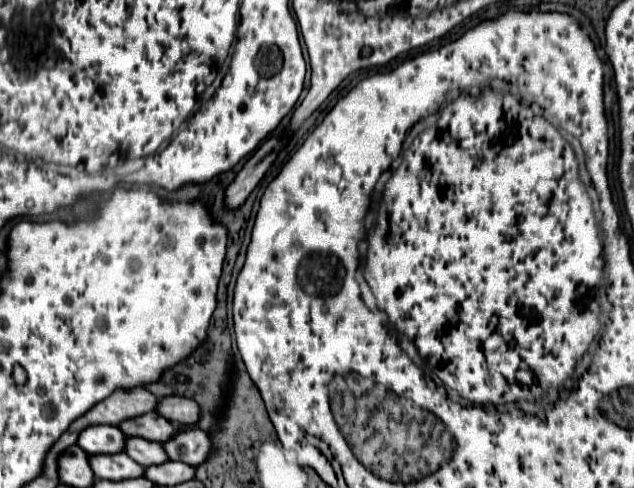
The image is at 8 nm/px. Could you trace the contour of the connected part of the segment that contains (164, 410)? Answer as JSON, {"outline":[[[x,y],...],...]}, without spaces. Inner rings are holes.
{"outline":[[[184,396],[158,398],[156,412],[160,416],[166,416],[170,422],[178,422],[178,424],[194,424],[200,414],[198,404],[190,398],[184,398]]]}

